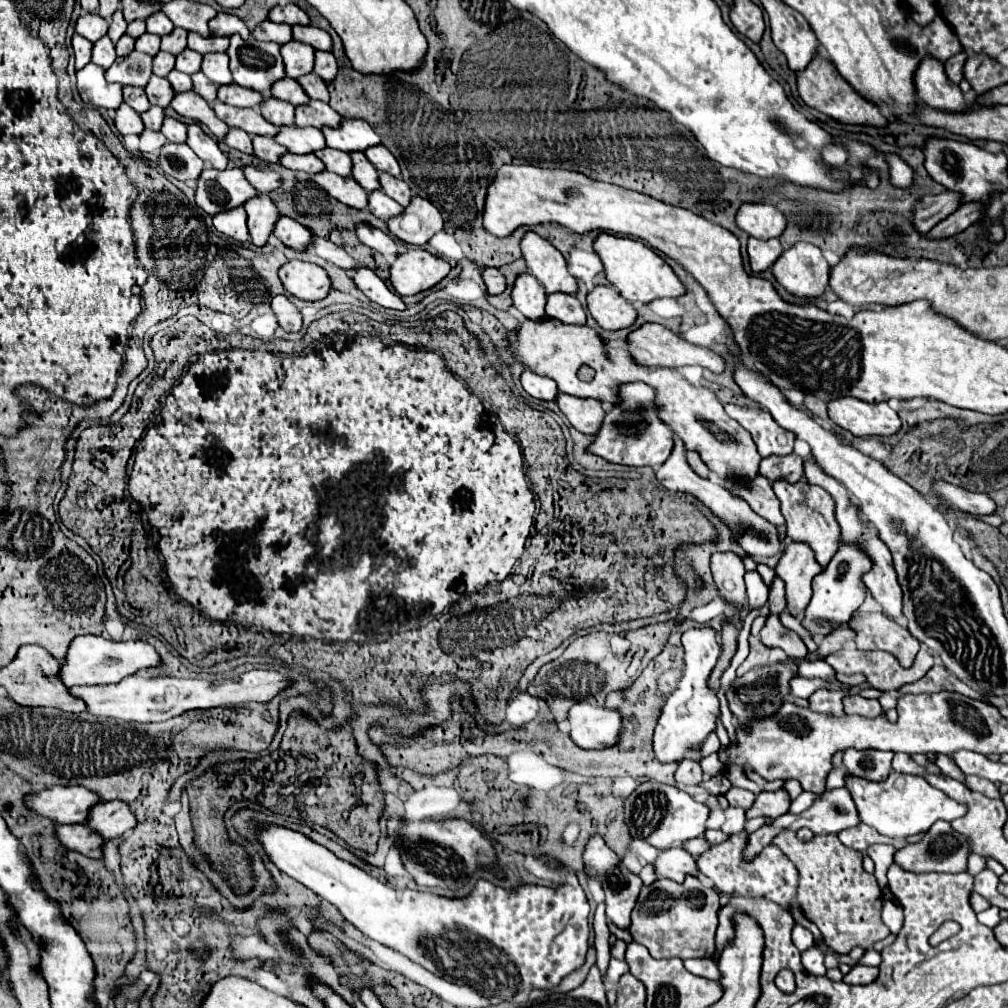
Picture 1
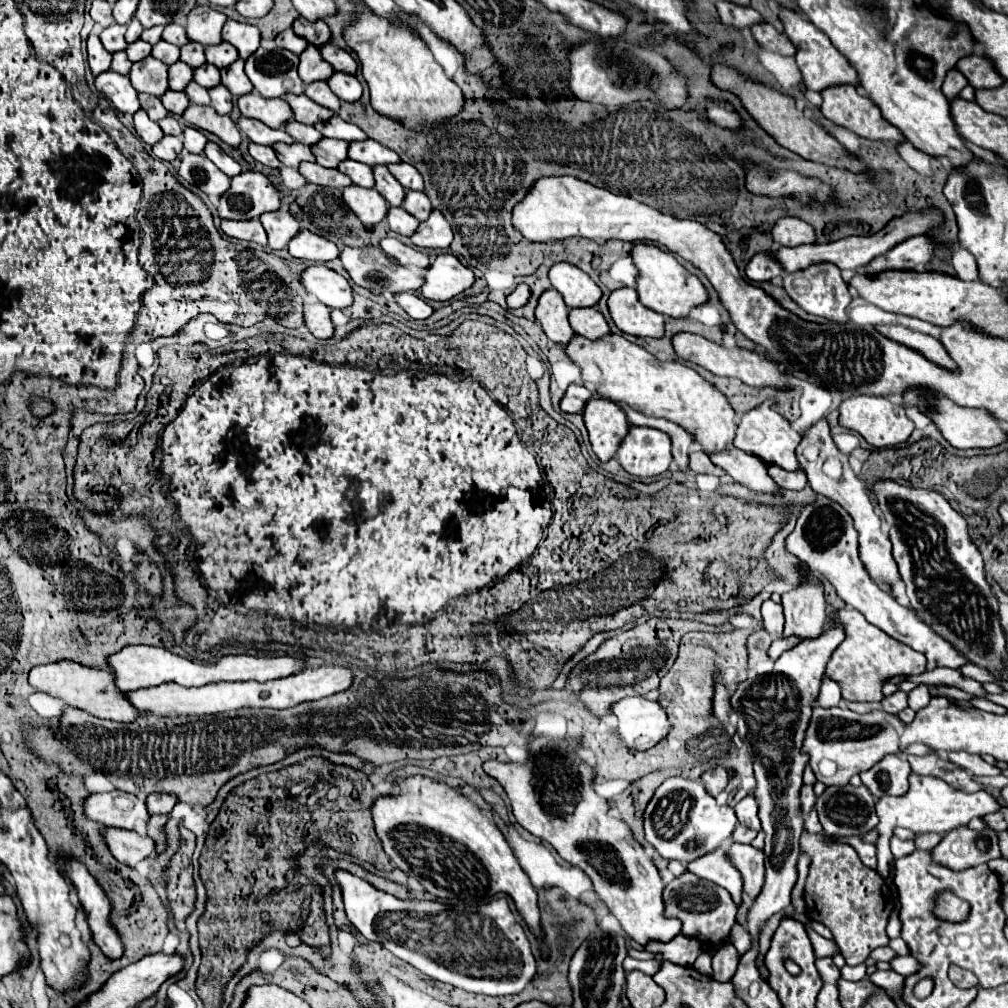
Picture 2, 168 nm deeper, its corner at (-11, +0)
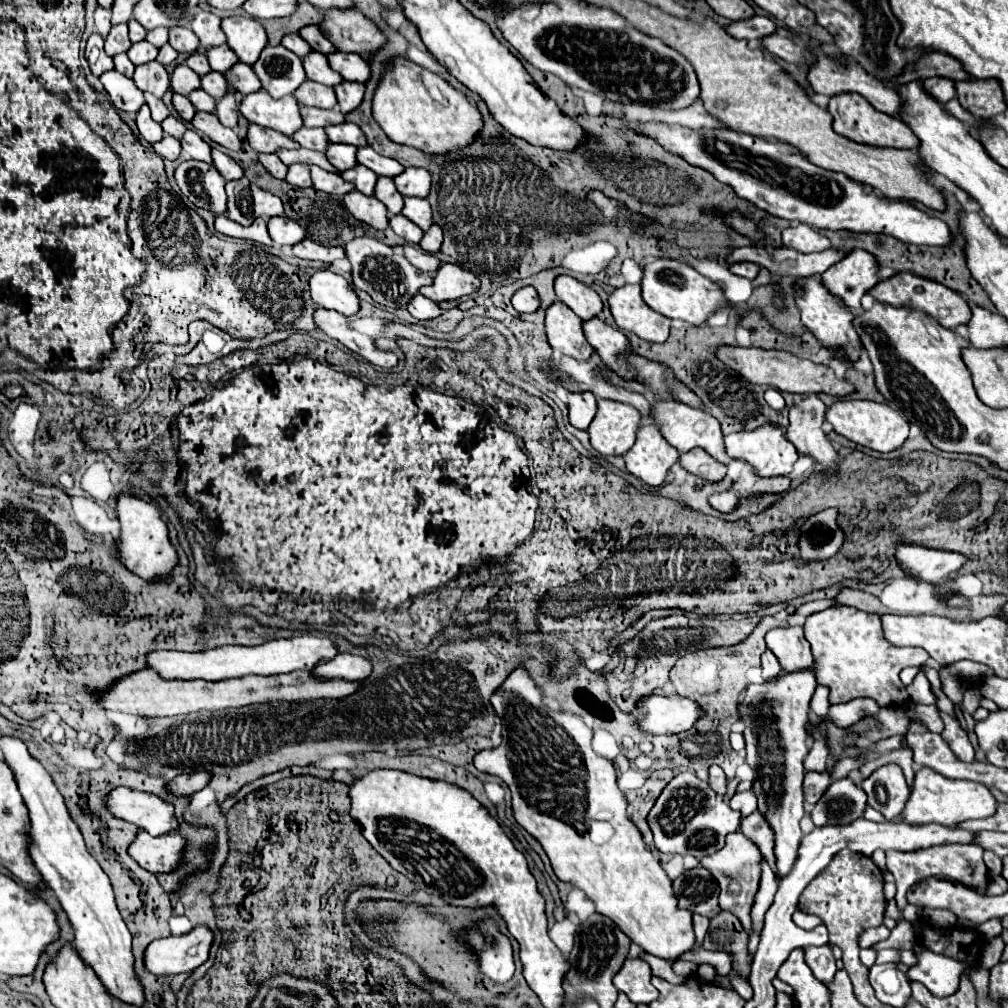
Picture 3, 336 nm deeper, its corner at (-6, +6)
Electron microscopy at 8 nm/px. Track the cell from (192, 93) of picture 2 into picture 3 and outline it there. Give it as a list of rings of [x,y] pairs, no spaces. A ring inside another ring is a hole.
[[[194,90],[192,96],[188,96],[190,102],[194,104],[196,110],[202,110],[202,112],[212,112],[216,110],[216,100],[212,100],[212,96],[208,96],[204,90]]]

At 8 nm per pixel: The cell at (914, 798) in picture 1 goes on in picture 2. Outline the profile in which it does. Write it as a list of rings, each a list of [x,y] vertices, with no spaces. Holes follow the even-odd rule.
[[[911,774],[909,776],[909,790],[901,798],[889,798],[889,794],[885,794],[885,798],[877,800],[877,816],[879,816],[879,824],[877,824],[879,842],[875,844],[877,858],[879,858],[877,872],[885,881],[889,881],[889,868],[891,868],[894,861],[890,849],[890,840],[893,838],[893,830],[897,826],[909,828],[919,836],[929,834],[929,832],[945,834],[945,832],[955,830],[959,826],[967,826],[969,820],[975,818],[975,816],[993,814],[999,808],[1001,808],[999,802],[987,790],[979,790],[975,794],[965,794],[965,792],[953,790],[941,778],[927,778],[927,776]]]

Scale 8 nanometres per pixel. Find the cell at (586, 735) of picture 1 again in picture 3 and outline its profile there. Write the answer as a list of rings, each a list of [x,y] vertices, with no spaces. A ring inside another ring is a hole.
[[[650,696],[640,702],[640,708],[646,708],[646,714],[634,712],[634,716],[640,728],[652,734],[678,734],[690,730],[704,716],[700,704],[688,698]]]

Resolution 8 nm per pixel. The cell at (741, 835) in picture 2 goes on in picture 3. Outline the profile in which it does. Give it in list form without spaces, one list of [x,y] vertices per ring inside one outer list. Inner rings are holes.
[[[752,812],[750,816],[746,816],[740,824],[740,832],[744,832],[750,840],[754,840],[760,848],[760,852],[764,854],[764,858],[768,858],[768,864],[776,876],[776,864],[774,864],[774,854],[772,854],[772,826],[768,824],[768,820],[764,820],[764,816],[760,816],[760,812]]]

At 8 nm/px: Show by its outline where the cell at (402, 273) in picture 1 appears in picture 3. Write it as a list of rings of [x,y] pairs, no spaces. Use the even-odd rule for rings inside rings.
[[[444,264],[440,266],[440,272],[434,276],[434,284],[420,288],[420,292],[422,296],[434,302],[444,302],[444,300],[458,300],[462,296],[468,296],[478,288],[480,288],[480,280],[472,272],[466,272],[456,264]]]

